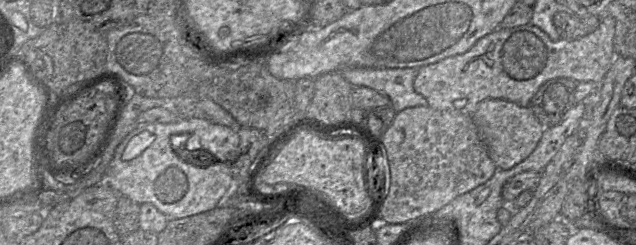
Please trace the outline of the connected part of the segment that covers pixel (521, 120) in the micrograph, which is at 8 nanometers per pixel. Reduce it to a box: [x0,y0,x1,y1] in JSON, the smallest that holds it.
[471,100,544,169]

